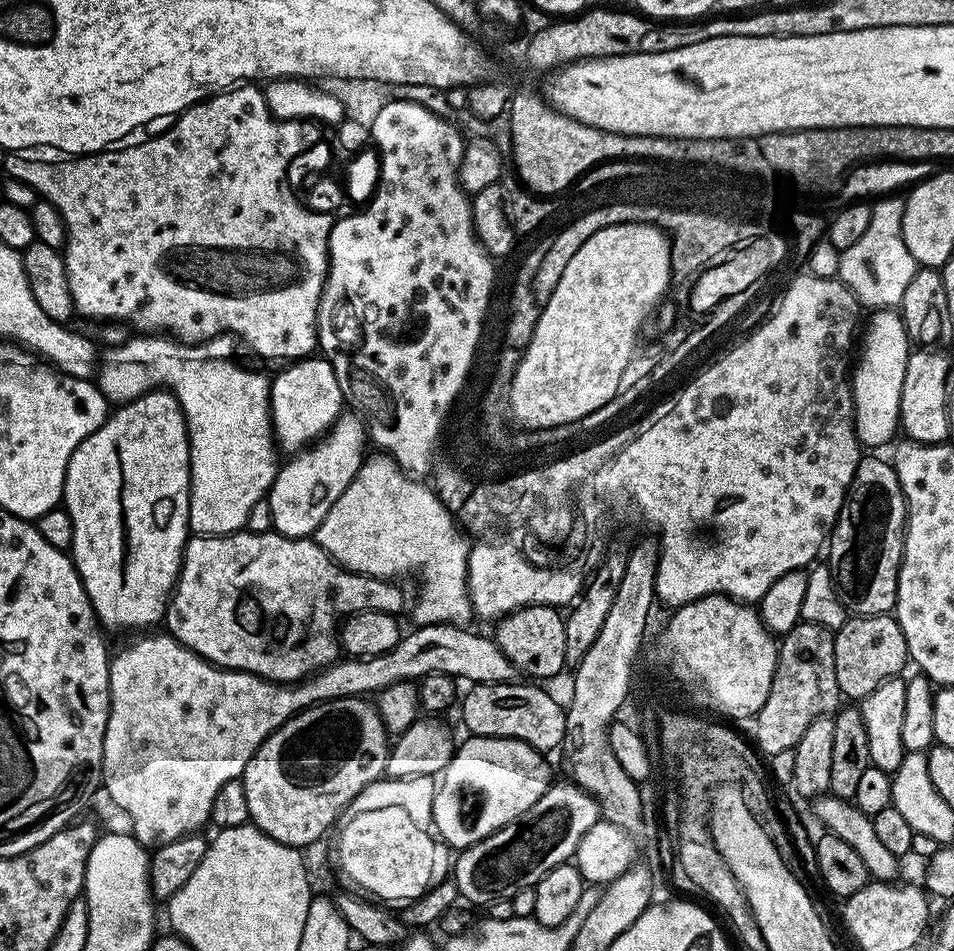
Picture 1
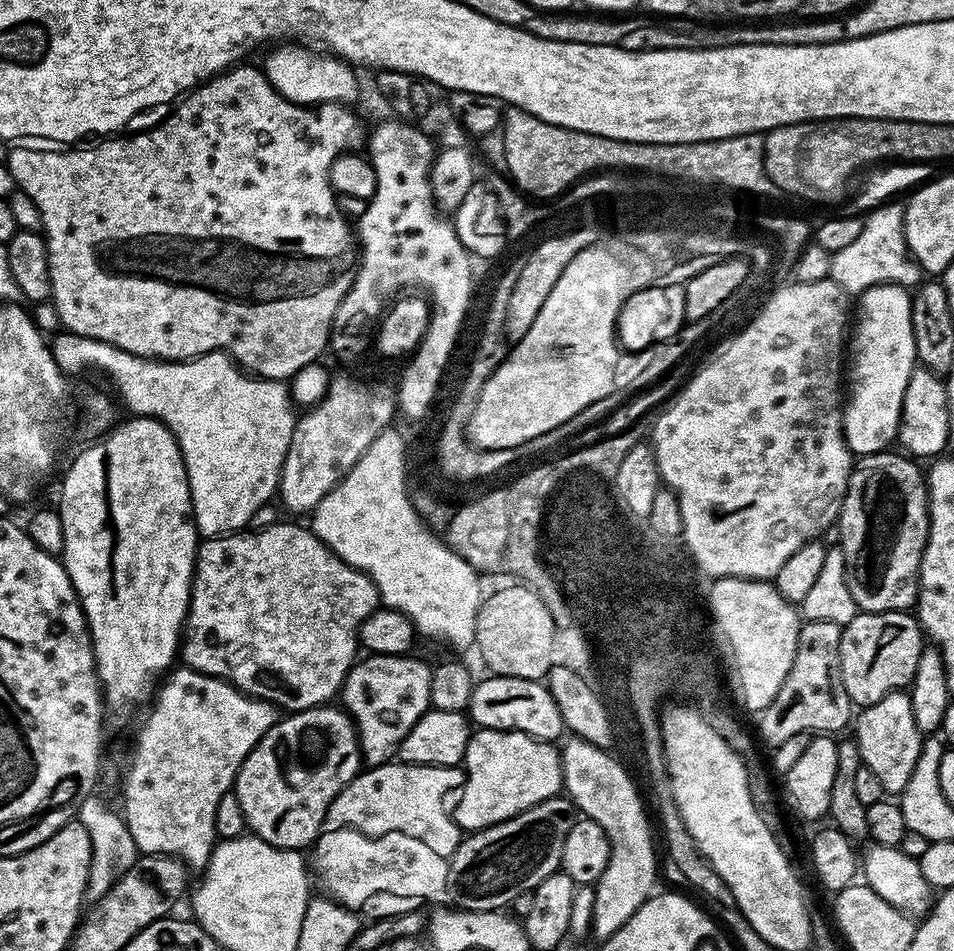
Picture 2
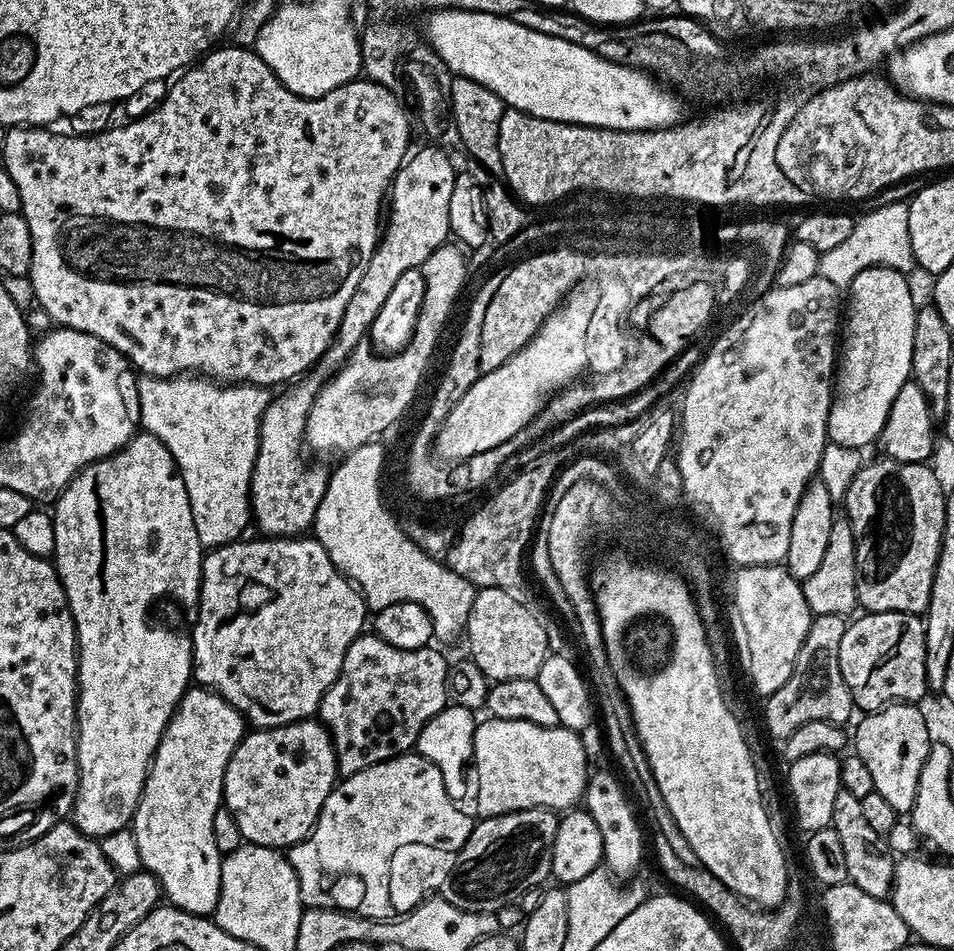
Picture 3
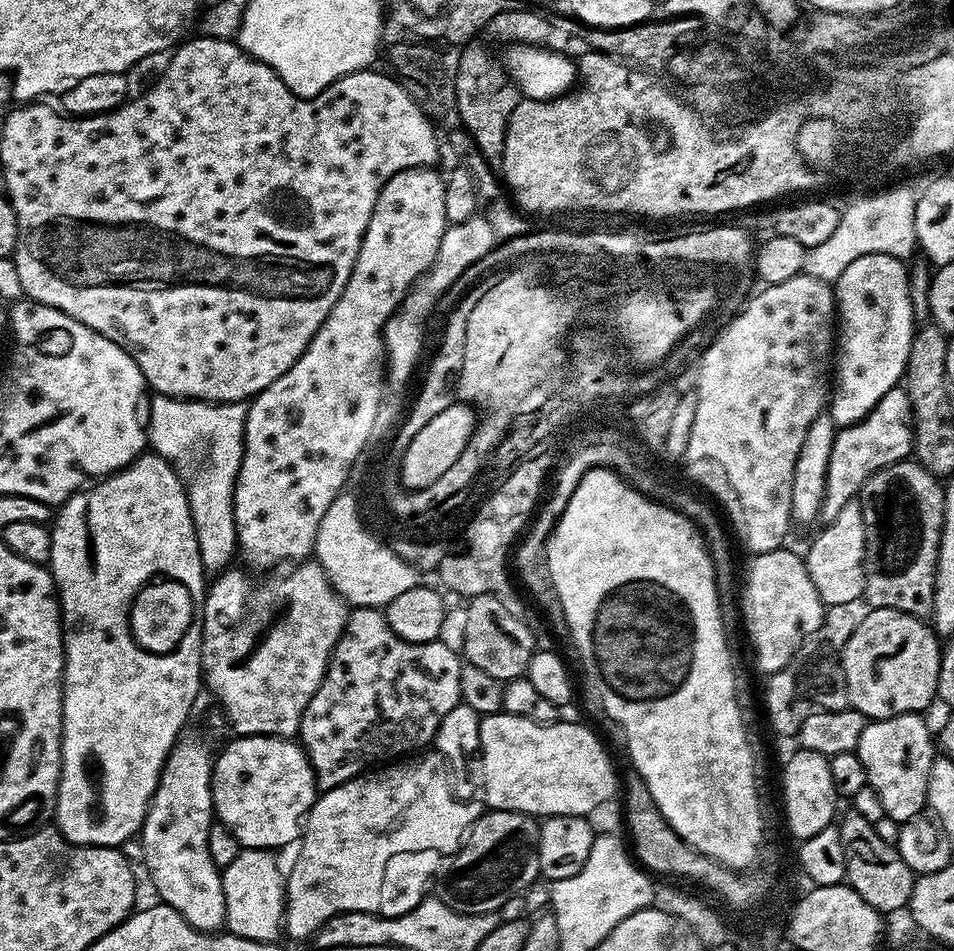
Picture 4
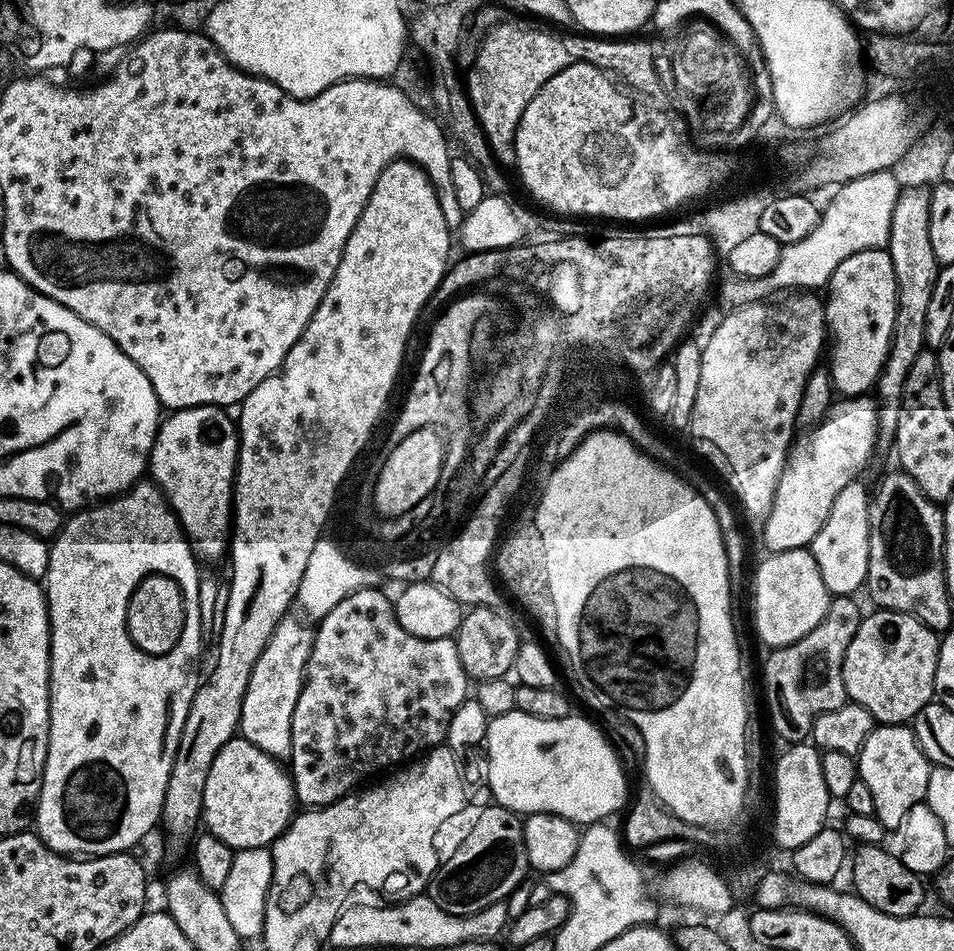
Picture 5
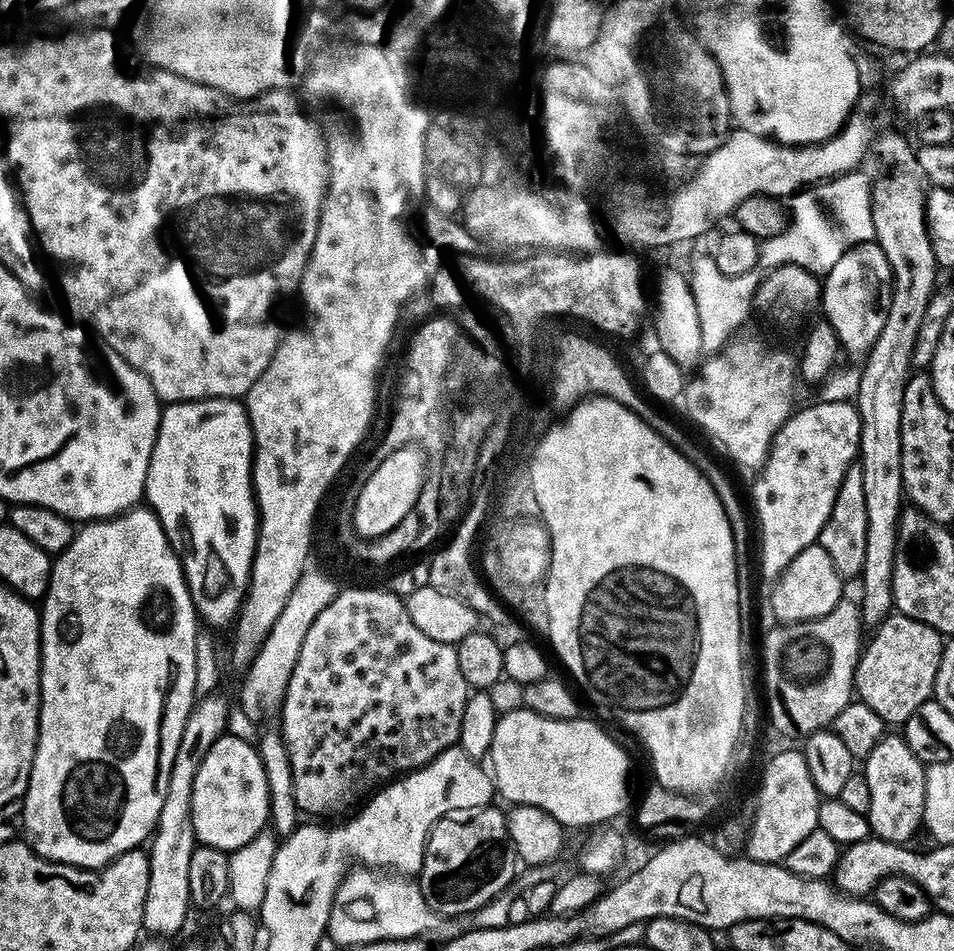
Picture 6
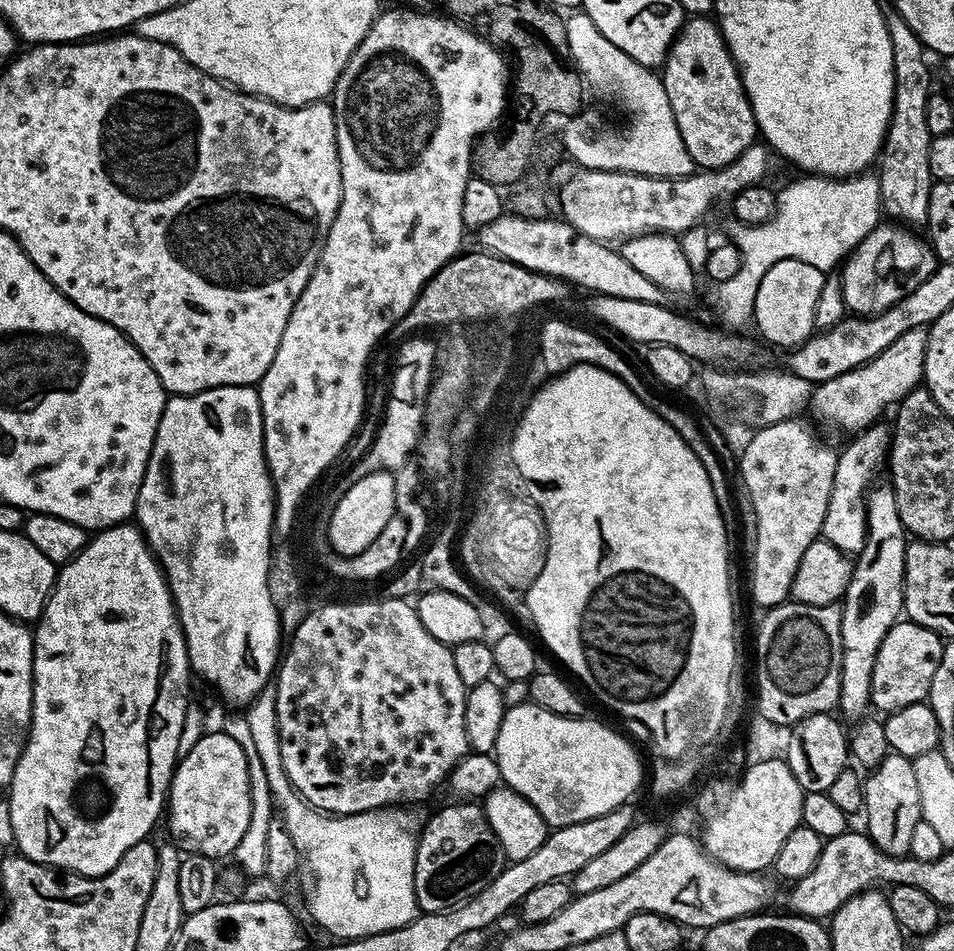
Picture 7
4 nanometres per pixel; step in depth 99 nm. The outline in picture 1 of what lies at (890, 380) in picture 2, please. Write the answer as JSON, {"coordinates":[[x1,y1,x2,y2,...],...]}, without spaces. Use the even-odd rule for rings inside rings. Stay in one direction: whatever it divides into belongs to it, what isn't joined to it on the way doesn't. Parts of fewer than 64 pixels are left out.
{"coordinates":[[876,310,867,317,858,348,858,359,850,376,852,401,856,407,856,437,861,445,876,450,901,427,900,399,902,378,906,378,906,362,910,351,908,328,904,317,896,310],[868,324,868,329,867,328],[865,331,865,332,864,332],[864,340,864,345,863,344],[861,347,861,348,860,348],[860,360,860,361,859,361]]}

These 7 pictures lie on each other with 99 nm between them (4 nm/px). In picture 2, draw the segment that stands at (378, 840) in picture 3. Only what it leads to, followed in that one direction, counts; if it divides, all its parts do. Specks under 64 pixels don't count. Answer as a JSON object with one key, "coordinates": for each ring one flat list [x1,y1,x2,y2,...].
{"coordinates":[[389,762,365,767,334,798,328,807,332,811,332,824,360,824,360,828,368,828,368,832,388,832,388,828,404,828,404,832,416,832,422,836,422,842,437,854,451,858,456,853,462,839,462,830,457,826,453,813,444,805,444,795,448,788,461,783,462,772,459,767,443,768,429,764,406,764]]}

